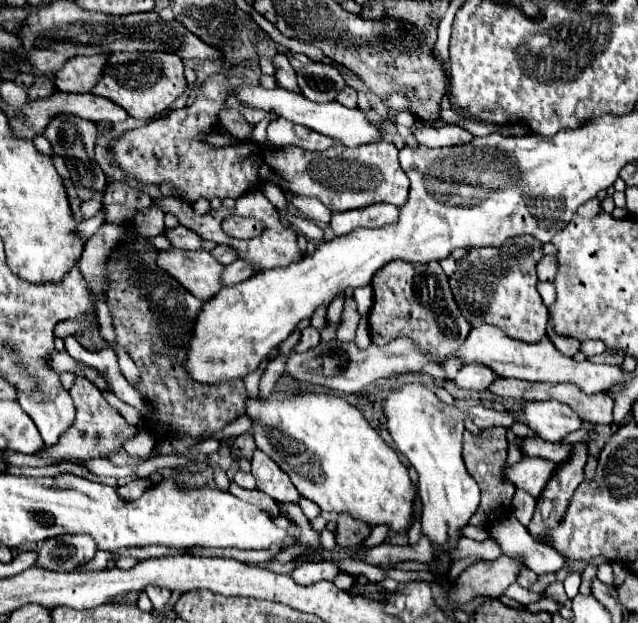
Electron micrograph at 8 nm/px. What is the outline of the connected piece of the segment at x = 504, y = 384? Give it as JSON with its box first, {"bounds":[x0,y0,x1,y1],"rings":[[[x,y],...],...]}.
{"bounds":[490,379,614,429],"rings":[[[496,379],[490,387],[492,393],[500,395],[500,397],[512,397],[512,399],[528,399],[528,401],[546,401],[546,399],[556,399],[562,401],[566,405],[570,405],[582,419],[584,427],[590,429],[594,425],[610,425],[612,419],[612,407],[614,401],[608,393],[596,393],[596,395],[586,395],[584,391],[580,391],[580,387],[576,387],[574,383],[524,383],[520,379]]]}

